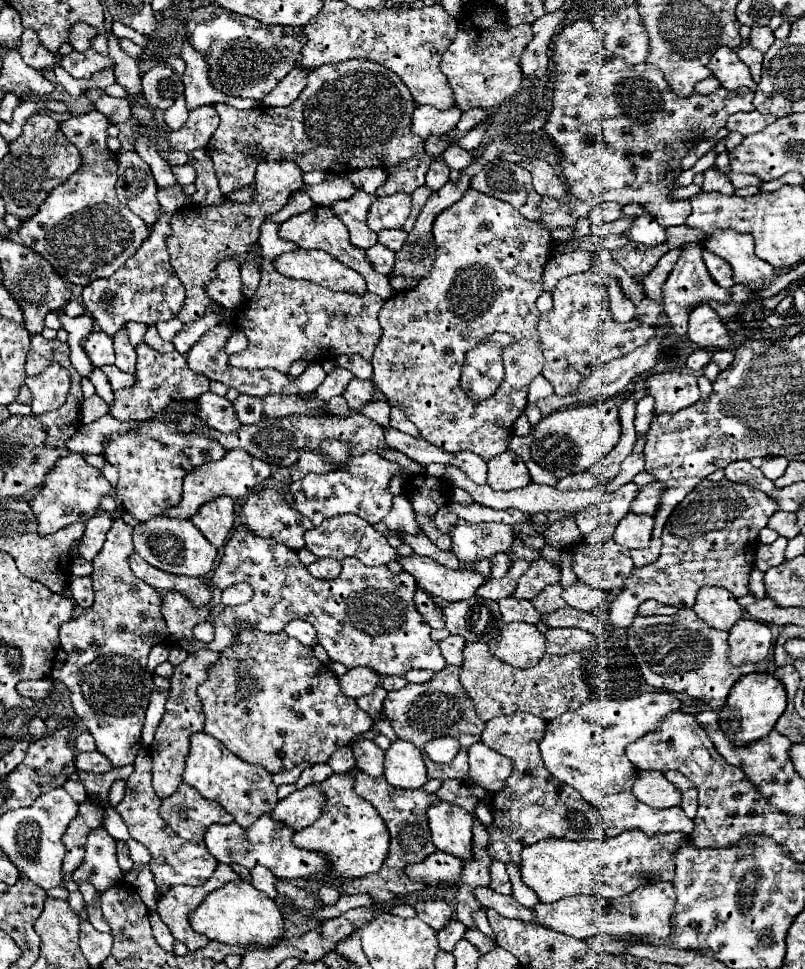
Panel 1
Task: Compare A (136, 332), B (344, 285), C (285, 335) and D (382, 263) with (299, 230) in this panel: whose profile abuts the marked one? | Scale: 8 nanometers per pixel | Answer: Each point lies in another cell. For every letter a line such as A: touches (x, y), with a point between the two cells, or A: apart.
A: apart
B: touches (339, 261)
C: touches (285, 239)
D: touches (374, 266)

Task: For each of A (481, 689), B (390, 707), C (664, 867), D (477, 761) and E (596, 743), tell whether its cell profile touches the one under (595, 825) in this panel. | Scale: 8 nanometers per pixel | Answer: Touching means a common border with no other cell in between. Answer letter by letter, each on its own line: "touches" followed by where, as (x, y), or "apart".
A: touches (515, 714)
B: touches (482, 731)
C: touches (558, 837)
D: touches (503, 755)
E: touches (569, 784)

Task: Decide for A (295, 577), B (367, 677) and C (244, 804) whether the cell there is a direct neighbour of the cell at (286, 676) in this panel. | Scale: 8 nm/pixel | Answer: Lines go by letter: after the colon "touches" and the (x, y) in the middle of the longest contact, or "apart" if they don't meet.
A: touches (252, 630)
B: touches (343, 691)
C: touches (237, 755)

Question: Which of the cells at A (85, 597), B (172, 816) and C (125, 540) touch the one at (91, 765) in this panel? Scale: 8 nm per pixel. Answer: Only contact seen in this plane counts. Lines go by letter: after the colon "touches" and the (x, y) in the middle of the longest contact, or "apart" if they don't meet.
A: apart
B: apart
C: touches (105, 757)

